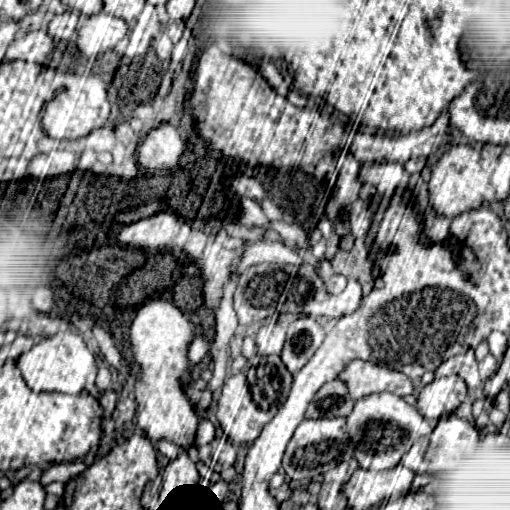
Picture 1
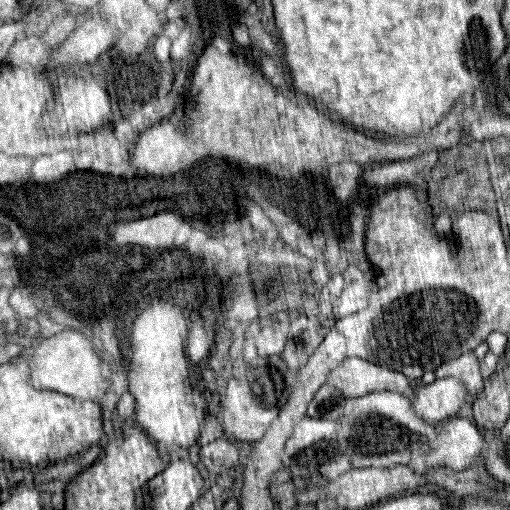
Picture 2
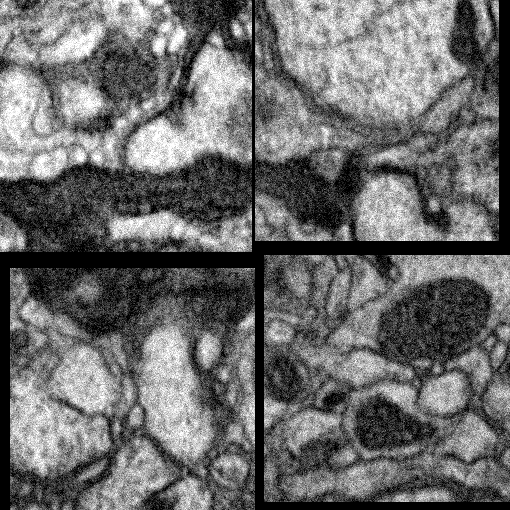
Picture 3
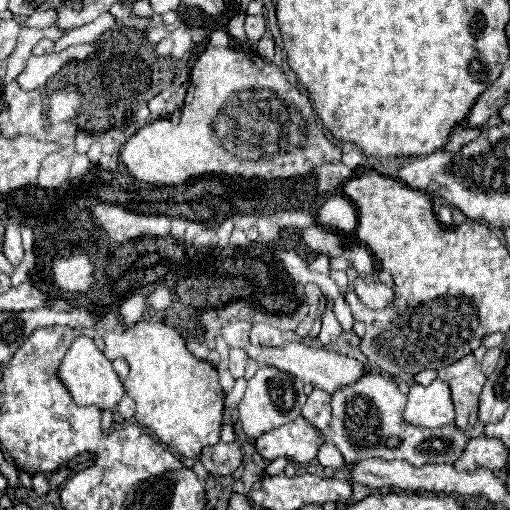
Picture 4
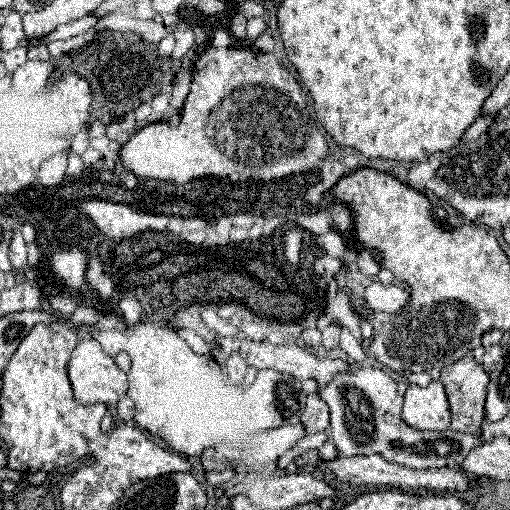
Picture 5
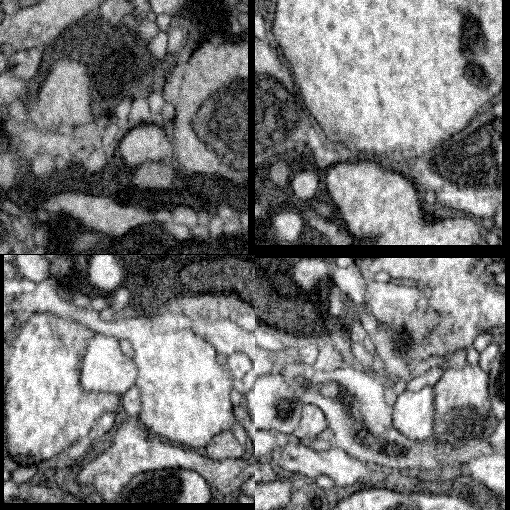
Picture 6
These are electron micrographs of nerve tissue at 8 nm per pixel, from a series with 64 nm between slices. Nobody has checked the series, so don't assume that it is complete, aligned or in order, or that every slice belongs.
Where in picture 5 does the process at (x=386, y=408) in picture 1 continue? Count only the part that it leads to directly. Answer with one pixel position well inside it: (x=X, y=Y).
(x=382, y=431)

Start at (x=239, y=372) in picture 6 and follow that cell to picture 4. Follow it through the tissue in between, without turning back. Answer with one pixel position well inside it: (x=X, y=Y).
(x=238, y=361)

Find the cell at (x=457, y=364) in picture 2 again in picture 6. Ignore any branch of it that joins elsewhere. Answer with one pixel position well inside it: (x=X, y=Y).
(x=462, y=413)

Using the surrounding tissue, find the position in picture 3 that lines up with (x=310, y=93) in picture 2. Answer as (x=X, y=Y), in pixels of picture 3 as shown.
(x=298, y=78)

